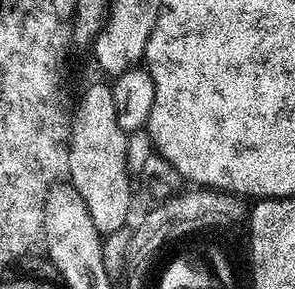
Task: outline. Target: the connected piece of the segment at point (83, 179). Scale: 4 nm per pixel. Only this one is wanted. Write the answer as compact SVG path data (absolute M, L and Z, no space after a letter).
M87 84L81 92L85 100L81 113L78 113L78 122L71 124L68 136L70 182L80 199L84 199L84 207L88 207L88 215L92 215L92 223L96 223L99 233L107 235L126 227L130 221L132 177L126 164L127 132L117 123L109 84Z

